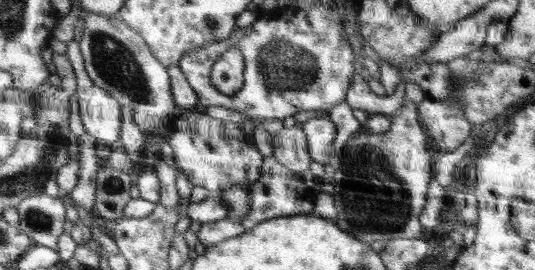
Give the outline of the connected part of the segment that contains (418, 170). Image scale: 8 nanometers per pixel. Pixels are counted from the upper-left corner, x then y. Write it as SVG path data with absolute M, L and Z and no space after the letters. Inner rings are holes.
M405 101L403 106L401 107L398 113L394 114L391 124L390 131L386 131L386 133L357 133L352 139L346 142L346 145L343 149L343 156L341 157L341 164L338 169L335 170L335 174L333 175L333 186L334 186L334 193L331 195L334 198L334 203L337 209L337 215L332 219L332 221L342 230L347 231L350 235L356 237L361 242L371 244L373 241L382 241L387 242L390 240L397 240L397 239L412 239L418 238L421 240L428 241L429 234L426 233L426 230L420 224L420 220L418 220L418 216L426 203L426 192L428 189L428 183L430 183L432 175L434 171L434 166L432 163L438 160L438 158L444 154L445 152L450 151L441 151L438 149L440 153L437 158L431 160L431 155L428 152L428 140L429 137L422 131L418 121L418 113L417 113L417 105L414 102Z

